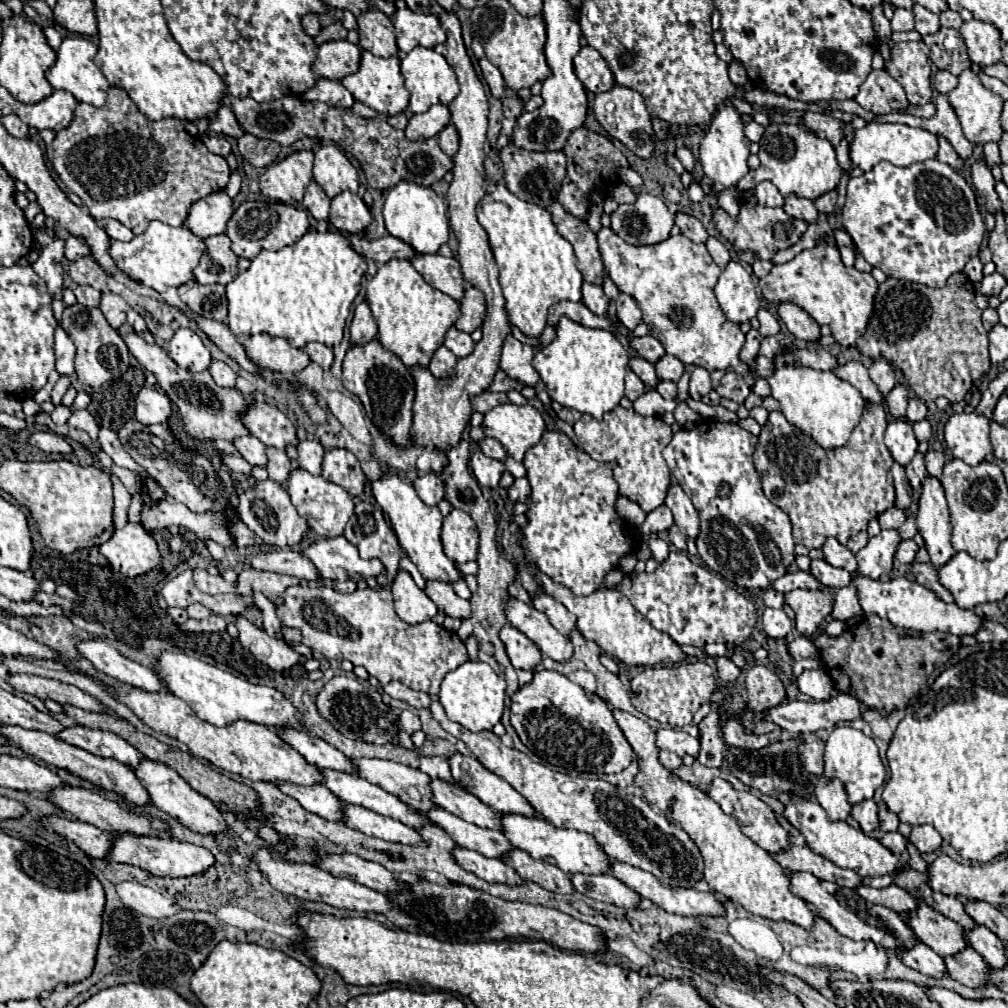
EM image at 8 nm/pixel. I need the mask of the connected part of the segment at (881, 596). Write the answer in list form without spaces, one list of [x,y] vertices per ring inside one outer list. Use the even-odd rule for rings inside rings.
[[[854,572],[852,586],[858,590],[858,602],[866,616],[876,614],[880,618],[888,618],[892,624],[902,626],[902,628],[912,628],[920,632],[940,630],[940,632],[952,632],[956,636],[964,636],[964,634],[976,634],[980,628],[980,620],[984,620],[982,616],[970,610],[958,608],[954,602],[952,604],[942,602],[926,586],[912,582],[908,578],[902,578],[902,576],[892,578],[892,580],[872,580],[860,572]]]

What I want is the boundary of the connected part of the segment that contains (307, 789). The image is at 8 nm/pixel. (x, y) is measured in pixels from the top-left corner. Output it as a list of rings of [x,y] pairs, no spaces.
[[[276,782],[276,786],[280,788],[280,792],[298,800],[304,810],[308,810],[320,818],[340,820],[340,816],[342,816],[342,812],[340,812],[342,802],[336,796],[332,796],[332,792],[328,792],[328,788],[324,788],[324,784],[298,786],[292,782]]]

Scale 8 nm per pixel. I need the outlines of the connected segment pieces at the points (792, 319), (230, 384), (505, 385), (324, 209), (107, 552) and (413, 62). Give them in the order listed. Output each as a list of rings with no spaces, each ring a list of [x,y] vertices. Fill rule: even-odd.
[[[776,302],[778,318],[784,322],[788,332],[802,342],[816,342],[820,336],[820,324],[812,320],[800,306],[792,302]]]
[[[212,360],[212,364],[210,364],[208,370],[210,370],[210,374],[212,374],[212,378],[214,378],[214,382],[218,386],[222,386],[222,388],[234,388],[236,386],[238,374],[228,364],[218,362],[218,360]]]
[[[498,370],[496,376],[494,376],[494,382],[490,384],[490,390],[492,392],[508,392],[508,390],[522,390],[526,384],[522,384],[520,380],[514,380],[510,378],[504,370]]]
[[[314,180],[310,182],[310,186],[306,188],[302,206],[316,218],[316,220],[326,220],[328,212],[330,212],[330,198],[326,196],[326,192],[322,190],[322,186],[318,186]]]
[[[128,524],[116,530],[114,536],[100,546],[100,554],[108,558],[116,572],[130,578],[150,572],[160,562],[156,540],[142,524]]]
[[[416,46],[412,52],[404,54],[402,58],[402,76],[406,78],[406,90],[410,92],[410,112],[422,114],[432,104],[450,104],[458,96],[458,78],[446,58],[432,48]]]

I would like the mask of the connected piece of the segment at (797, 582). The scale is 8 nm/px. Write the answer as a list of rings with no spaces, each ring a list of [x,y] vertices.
[[[802,570],[786,572],[782,578],[774,580],[774,583],[776,582],[780,582],[780,584],[793,584],[794,588],[822,588],[822,584],[816,582],[810,572],[802,572]]]

